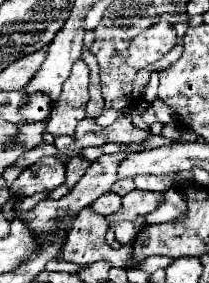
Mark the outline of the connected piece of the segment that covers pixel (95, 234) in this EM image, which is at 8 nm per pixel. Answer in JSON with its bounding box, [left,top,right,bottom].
[61,207,131,267]

